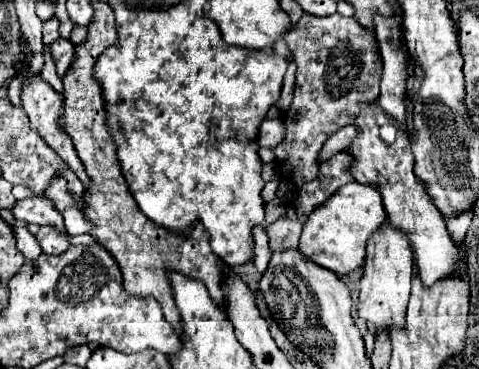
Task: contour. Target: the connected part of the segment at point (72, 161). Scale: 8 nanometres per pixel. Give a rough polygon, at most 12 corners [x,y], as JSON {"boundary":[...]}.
{"boundary":[[43,78],[25,84],[31,128],[91,188],[73,142],[59,126],[63,96]]}

